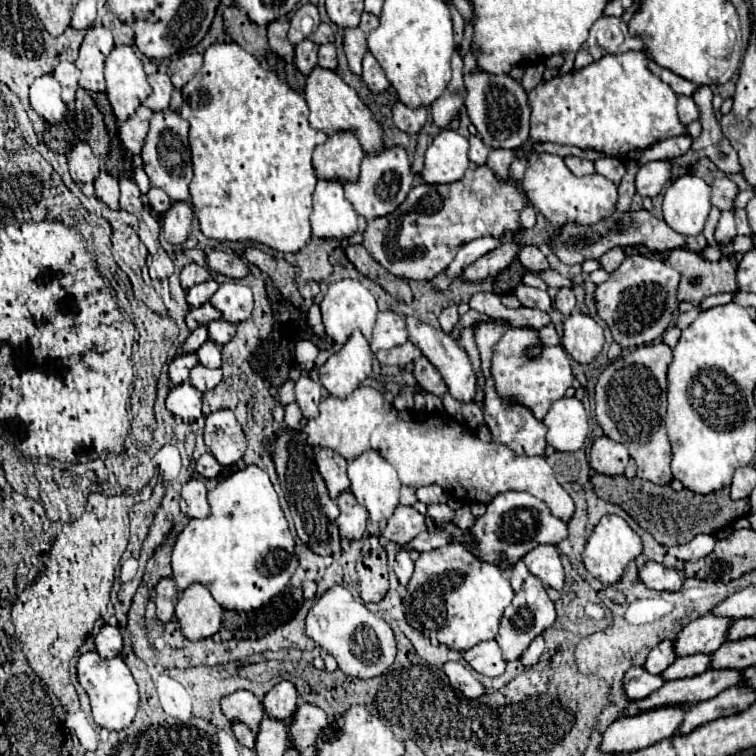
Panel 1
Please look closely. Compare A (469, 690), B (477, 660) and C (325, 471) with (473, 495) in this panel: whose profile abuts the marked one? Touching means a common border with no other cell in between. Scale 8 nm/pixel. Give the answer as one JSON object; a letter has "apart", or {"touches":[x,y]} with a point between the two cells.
{"A":"apart","B":"apart","C":{"touches":[333,451]}}

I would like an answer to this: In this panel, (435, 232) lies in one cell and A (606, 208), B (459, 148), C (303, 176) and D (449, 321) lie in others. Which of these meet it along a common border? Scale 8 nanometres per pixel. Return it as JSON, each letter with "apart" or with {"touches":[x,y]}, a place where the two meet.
{"A":{"touches":[528,198]},"B":{"touches":[444,183]},"C":"apart","D":"apart"}

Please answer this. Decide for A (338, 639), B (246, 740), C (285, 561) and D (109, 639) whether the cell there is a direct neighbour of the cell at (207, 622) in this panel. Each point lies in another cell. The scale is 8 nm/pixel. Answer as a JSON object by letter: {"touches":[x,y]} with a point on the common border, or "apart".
{"A":"apart","B":"apart","C":{"touches":[209,593]},"D":"apart"}

